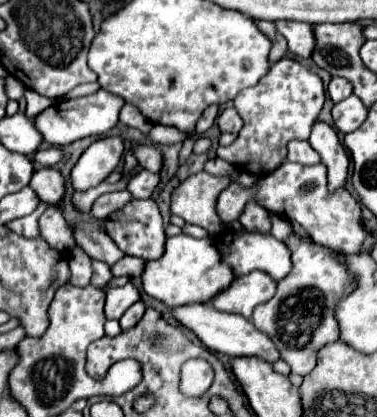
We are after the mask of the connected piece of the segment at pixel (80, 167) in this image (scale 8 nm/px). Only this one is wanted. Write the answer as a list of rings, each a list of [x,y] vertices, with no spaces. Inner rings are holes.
[[[120,136],[100,138],[92,142],[78,158],[76,166],[72,168],[70,180],[74,190],[84,192],[92,186],[98,186],[102,180],[106,180],[108,174],[116,170],[122,152],[124,152],[124,142]]]

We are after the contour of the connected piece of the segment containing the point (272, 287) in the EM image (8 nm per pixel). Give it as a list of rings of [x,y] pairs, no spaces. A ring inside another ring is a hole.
[[[252,272],[236,278],[234,284],[230,284],[226,292],[214,296],[210,304],[216,310],[234,312],[234,314],[242,314],[244,318],[250,318],[252,310],[264,300],[270,300],[274,292],[276,292],[276,282],[270,276],[266,276],[264,272]]]

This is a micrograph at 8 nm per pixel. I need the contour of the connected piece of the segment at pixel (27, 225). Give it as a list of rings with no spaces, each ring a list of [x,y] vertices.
[[[40,201],[38,207],[32,214],[12,220],[6,224],[6,227],[11,232],[26,238],[39,237],[40,231],[38,227],[38,219],[48,207],[49,205],[47,203]]]

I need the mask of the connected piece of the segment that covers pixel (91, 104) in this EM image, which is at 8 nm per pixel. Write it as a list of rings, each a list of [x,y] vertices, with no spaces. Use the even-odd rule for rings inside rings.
[[[100,88],[98,92],[94,92],[90,96],[64,100],[64,102],[58,102],[58,104],[46,108],[44,112],[40,112],[34,118],[34,126],[40,130],[44,142],[62,148],[62,146],[68,146],[68,144],[72,144],[80,138],[98,136],[98,134],[104,134],[104,132],[112,130],[118,124],[118,114],[120,114],[122,106],[124,106],[122,98],[112,96],[110,92]]]

